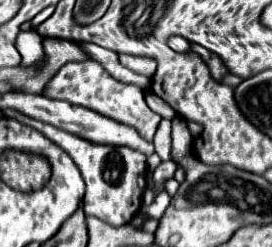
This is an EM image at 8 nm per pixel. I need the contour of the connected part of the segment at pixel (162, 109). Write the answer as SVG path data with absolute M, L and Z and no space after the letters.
M151 90L145 92L145 102L147 102L147 106L149 106L153 112L157 112L161 118L171 120L171 118L175 116L175 110L173 110L165 100L161 100L159 96L155 96Z

